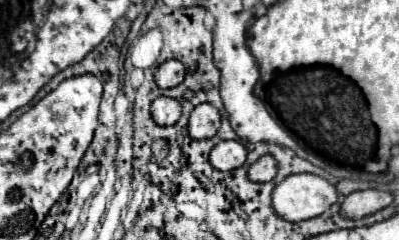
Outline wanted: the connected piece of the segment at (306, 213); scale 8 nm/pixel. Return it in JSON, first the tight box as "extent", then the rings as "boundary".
{"extent":[271,173,339,221],"boundary":[[[313,173],[289,175],[281,181],[271,195],[277,215],[287,221],[305,221],[325,213],[337,203],[339,191],[325,177]]]}

